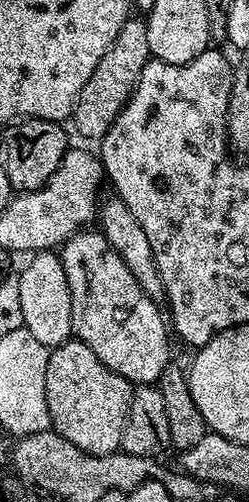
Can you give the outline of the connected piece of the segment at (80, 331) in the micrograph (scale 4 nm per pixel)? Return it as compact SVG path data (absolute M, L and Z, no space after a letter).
M91 231L74 232L61 245L63 269L65 278L69 282L69 294L73 302L71 331L74 339L85 342L85 346L89 346L89 350L93 350L93 354L97 354L97 358L101 358L104 366L121 374L121 378L128 380L132 386L154 385L158 381L159 375L173 360L173 356L171 356L172 337L169 335L168 321L161 308L161 313L159 313L159 308L155 305L158 303L152 297L147 296L145 290L141 290L137 278L133 278L133 274L129 274L129 266L125 266L125 262L121 262L121 258L109 246L107 237L103 235L102 231Z

